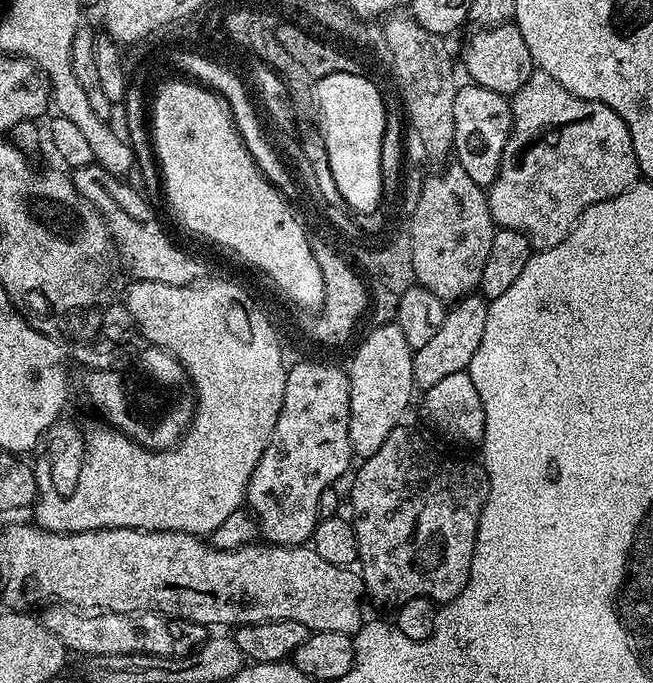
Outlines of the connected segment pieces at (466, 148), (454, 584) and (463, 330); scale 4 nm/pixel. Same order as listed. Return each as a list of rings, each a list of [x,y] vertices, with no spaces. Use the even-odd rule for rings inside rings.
[[[473,82],[466,84],[465,88],[463,85],[457,89],[454,98],[454,158],[460,168],[466,170],[466,174],[470,174],[470,178],[474,178],[476,184],[490,186],[500,174],[502,141],[510,138],[512,106],[511,103],[504,102],[500,108],[500,102],[502,102],[500,94]],[[499,124],[500,136],[496,133],[496,127]]]
[[[401,426],[361,464],[364,465],[355,469],[356,477],[352,480],[350,519],[356,532],[358,575],[364,581],[365,593],[378,603],[391,606],[405,604],[419,596],[437,602],[454,599],[468,581],[482,510],[490,494],[488,471],[483,463],[463,464],[448,456],[432,460],[431,442],[422,433]]]
[[[479,294],[462,297],[445,313],[438,333],[434,334],[425,346],[413,351],[412,379],[419,389],[426,390],[442,381],[448,374],[467,370],[470,366],[470,358],[474,358],[479,344],[482,343],[482,333],[486,330],[488,306],[489,301]]]

